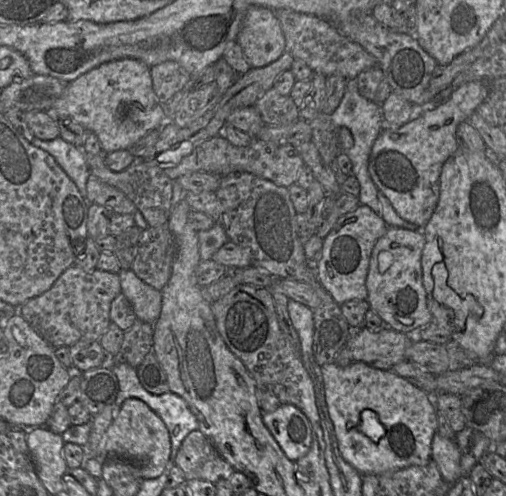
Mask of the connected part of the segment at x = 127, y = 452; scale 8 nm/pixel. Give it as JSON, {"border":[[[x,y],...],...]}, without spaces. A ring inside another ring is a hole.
{"border":[[[130,398],[124,401],[96,448],[96,459],[127,461],[140,470],[142,479],[154,479],[165,470],[170,459],[171,442],[163,420],[143,401]]]}

